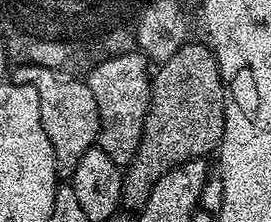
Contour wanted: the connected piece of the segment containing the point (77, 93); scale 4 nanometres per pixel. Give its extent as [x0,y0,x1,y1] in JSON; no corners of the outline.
[17,70,99,180]

